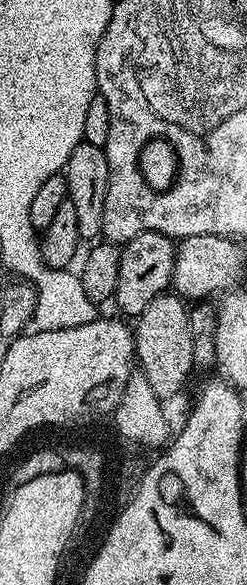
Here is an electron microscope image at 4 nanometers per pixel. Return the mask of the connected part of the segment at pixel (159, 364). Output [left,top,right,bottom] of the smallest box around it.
[133,291,197,403]

